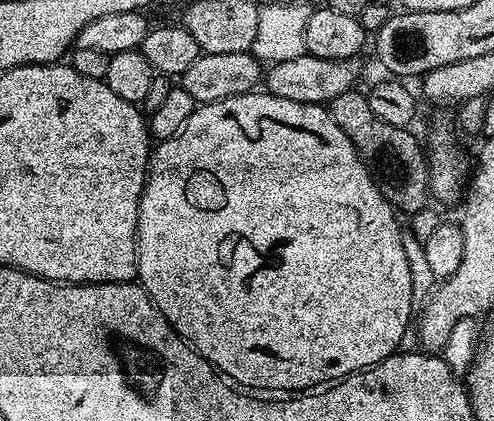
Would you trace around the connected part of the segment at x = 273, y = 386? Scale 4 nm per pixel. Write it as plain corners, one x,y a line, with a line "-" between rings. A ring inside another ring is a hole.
266,92
205,102
196,105
193,116
189,116
185,128
181,128
177,136
154,147
149,159
147,180
143,183
143,195
139,201
137,282
147,291
151,302
163,313
169,325
232,383
255,392
307,392
359,370
371,369
396,353
402,347
399,345
403,337
409,334
413,322
411,262
407,259
403,234
395,217
395,207
385,200
355,145
341,128
337,128
337,120
333,120
326,105
297,104
297,100
281,100
281,96

